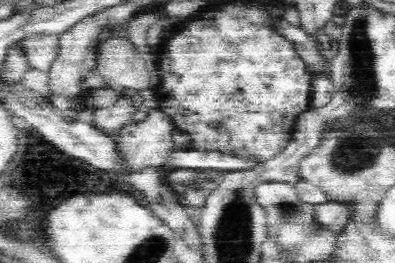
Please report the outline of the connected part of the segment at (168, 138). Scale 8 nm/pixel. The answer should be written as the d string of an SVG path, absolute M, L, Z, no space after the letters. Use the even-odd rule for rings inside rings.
M149 108L148 114L138 124L129 123L121 128L120 149L124 151L132 172L144 170L146 166L162 166L176 154L174 134L178 132L174 116L162 111L160 108Z

